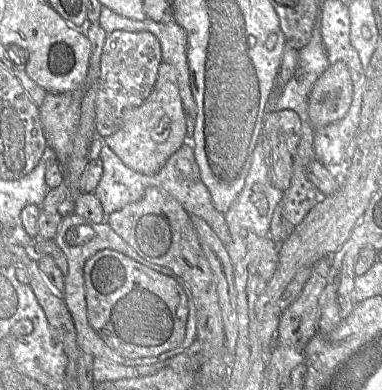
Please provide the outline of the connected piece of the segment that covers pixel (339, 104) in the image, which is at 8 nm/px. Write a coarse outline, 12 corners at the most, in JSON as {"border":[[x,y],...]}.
{"border":[[338,61],[308,97],[314,130],[339,121],[353,100],[348,67]]}

